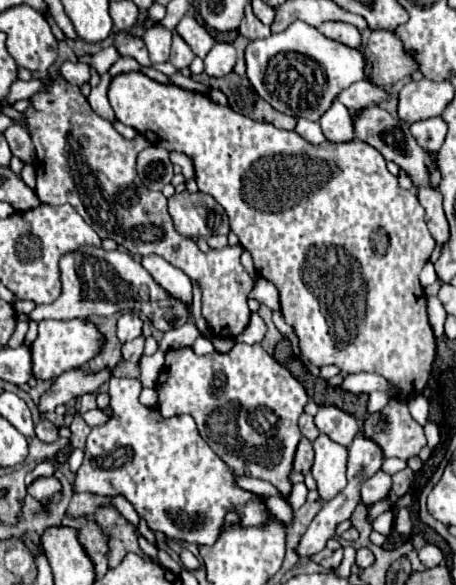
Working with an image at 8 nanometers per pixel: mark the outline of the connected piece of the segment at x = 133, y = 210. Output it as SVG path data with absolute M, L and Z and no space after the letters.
M59 71L47 73L45 81L47 89L35 93L29 99L29 109L23 113L37 151L35 191L39 199L49 205L71 203L101 239L113 239L133 255L145 257L155 253L167 259L201 289L201 315L213 335L233 339L243 333L251 317L247 293L255 283L239 261L243 247L227 245L225 249L203 253L191 237L179 235L167 213L167 197L149 191L135 171L135 157L149 145L147 139L137 135L133 141L127 141L119 135L107 119L91 109L81 89L65 81Z

